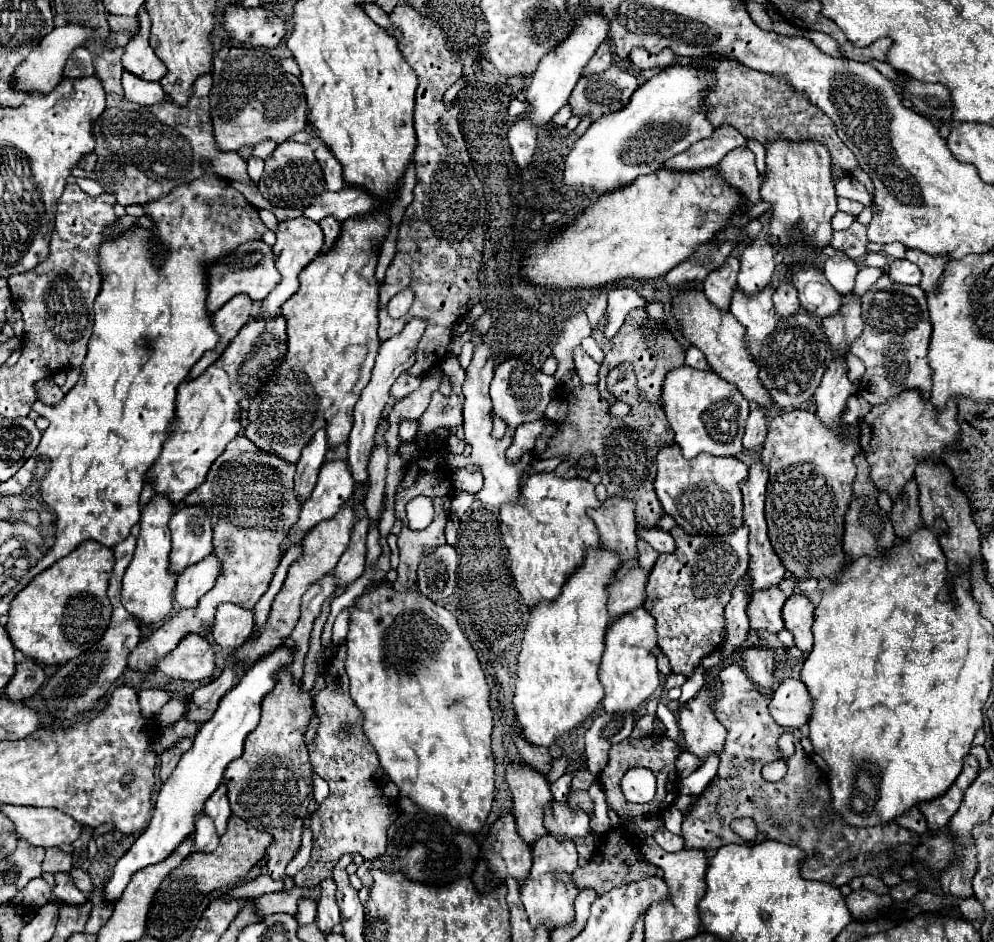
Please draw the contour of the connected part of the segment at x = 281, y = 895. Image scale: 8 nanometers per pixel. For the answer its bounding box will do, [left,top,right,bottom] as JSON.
[254,887,320,917]

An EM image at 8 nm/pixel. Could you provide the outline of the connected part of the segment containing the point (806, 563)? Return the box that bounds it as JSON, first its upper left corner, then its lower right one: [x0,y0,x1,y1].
[760,409,860,577]

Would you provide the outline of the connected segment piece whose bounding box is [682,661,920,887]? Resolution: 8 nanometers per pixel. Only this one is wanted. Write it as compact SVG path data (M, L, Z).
M732 661L730 665L726 665L722 671L720 671L720 697L716 699L714 703L714 715L716 719L726 727L728 735L726 735L726 749L720 757L720 767L718 767L718 773L716 777L708 783L708 787L704 789L704 793L700 795L700 799L696 799L696 803L692 805L692 809L684 815L684 823L682 823L682 837L684 837L684 847L686 849L702 849L702 851L708 851L708 853L714 853L716 849L720 849L722 845L726 843L740 843L740 837L730 829L730 823L734 819L740 819L740 817L752 817L758 825L758 837L754 843L762 843L762 841L768 841L768 839L774 839L774 841L780 841L780 843L788 843L788 845L796 845L800 847L806 855L804 863L800 865L800 875L804 879L816 879L816 881L824 881L824 883L830 883L834 887L842 885L842 883L848 883L852 877L844 877L840 873L840 863L848 861L848 857L862 857L864 853L878 853L878 851L884 851L892 845L898 845L898 843L908 843L908 845L916 845L920 841L920 835L918 833L912 833L904 827L900 827L898 823L890 823L890 825L884 825L884 827L850 827L848 823L840 821L840 817L836 817L832 813L832 809L828 809L828 783L826 783L826 775L824 771L820 771L812 761L810 757L804 753L802 745L800 745L800 731L798 729L788 729L796 741L796 753L792 757L786 759L786 765L788 765L788 771L786 775L778 781L778 783L768 783L764 777L762 777L762 767L766 763L772 763L772 761L778 761L780 759L780 753L778 753L778 737L786 731L784 727L780 727L772 715L768 713L768 697L760 695L756 685L748 679L748 675L744 673L744 669Z

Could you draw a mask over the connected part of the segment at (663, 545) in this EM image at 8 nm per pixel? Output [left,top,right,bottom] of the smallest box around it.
[638,527,676,553]

